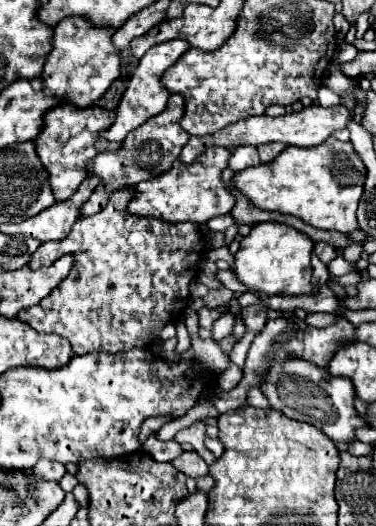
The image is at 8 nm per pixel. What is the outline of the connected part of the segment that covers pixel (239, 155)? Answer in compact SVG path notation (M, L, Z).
M241 146L241 148L235 148L233 154L231 154L231 160L229 160L229 168L233 172L241 172L249 166L259 166L261 160L257 156L257 148L253 146Z

